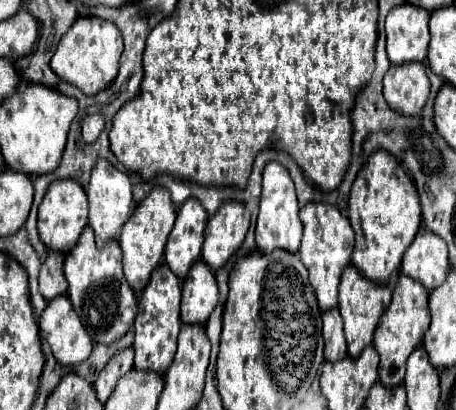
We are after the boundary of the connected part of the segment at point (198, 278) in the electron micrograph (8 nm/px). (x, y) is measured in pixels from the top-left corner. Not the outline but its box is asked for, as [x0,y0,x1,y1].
[182,262,216,326]

